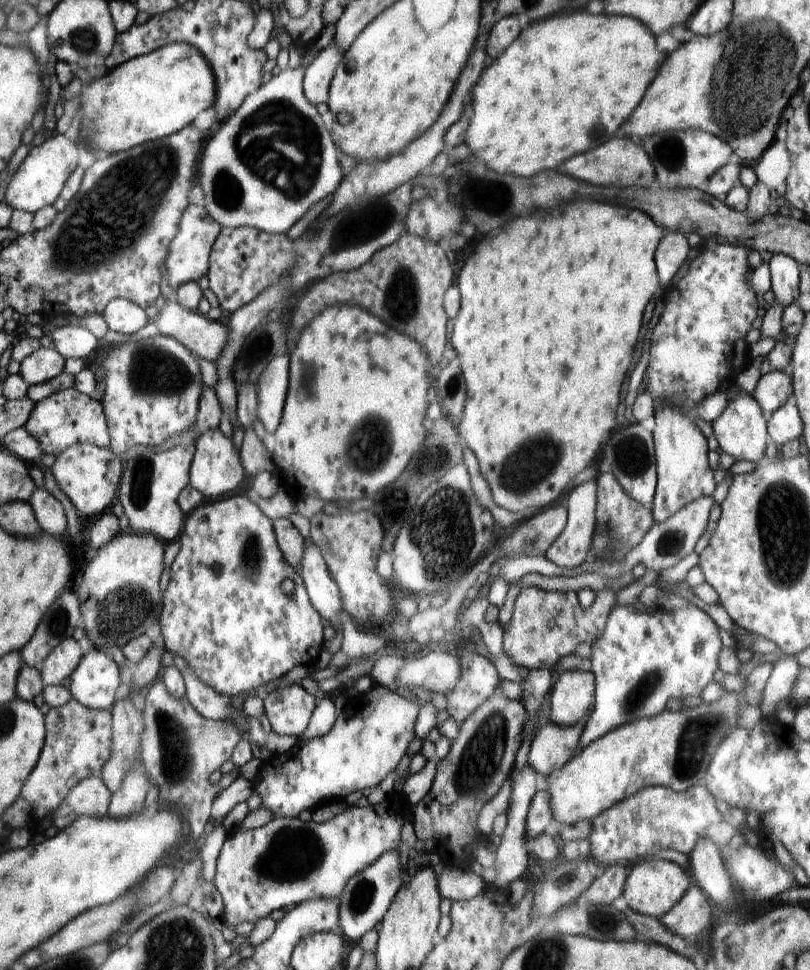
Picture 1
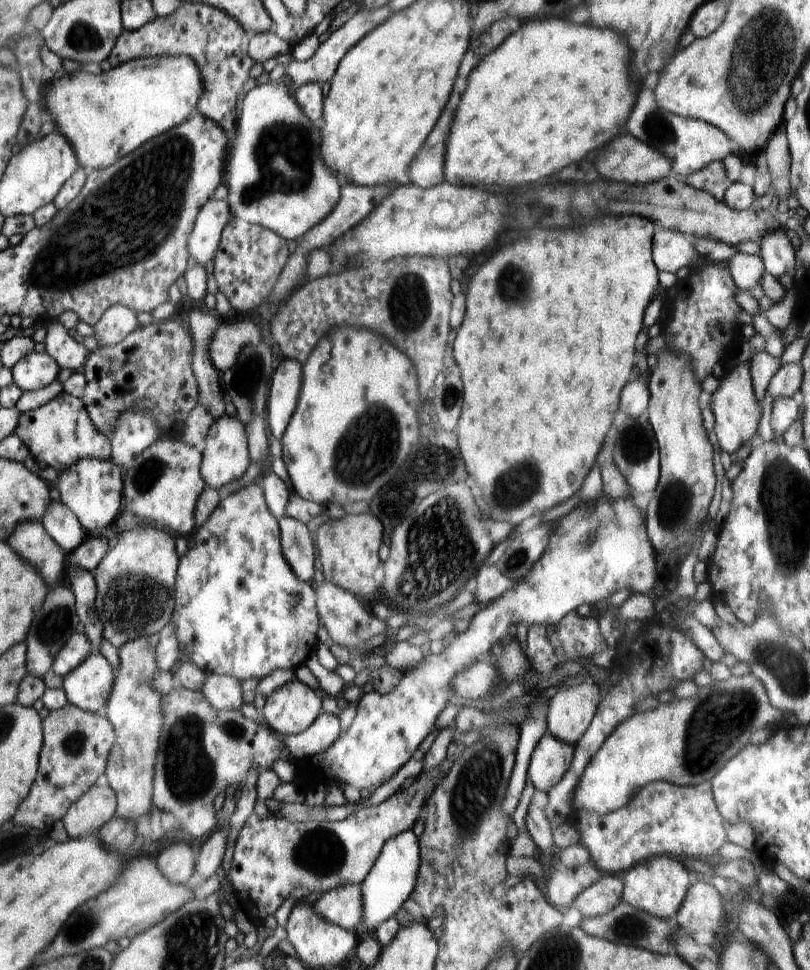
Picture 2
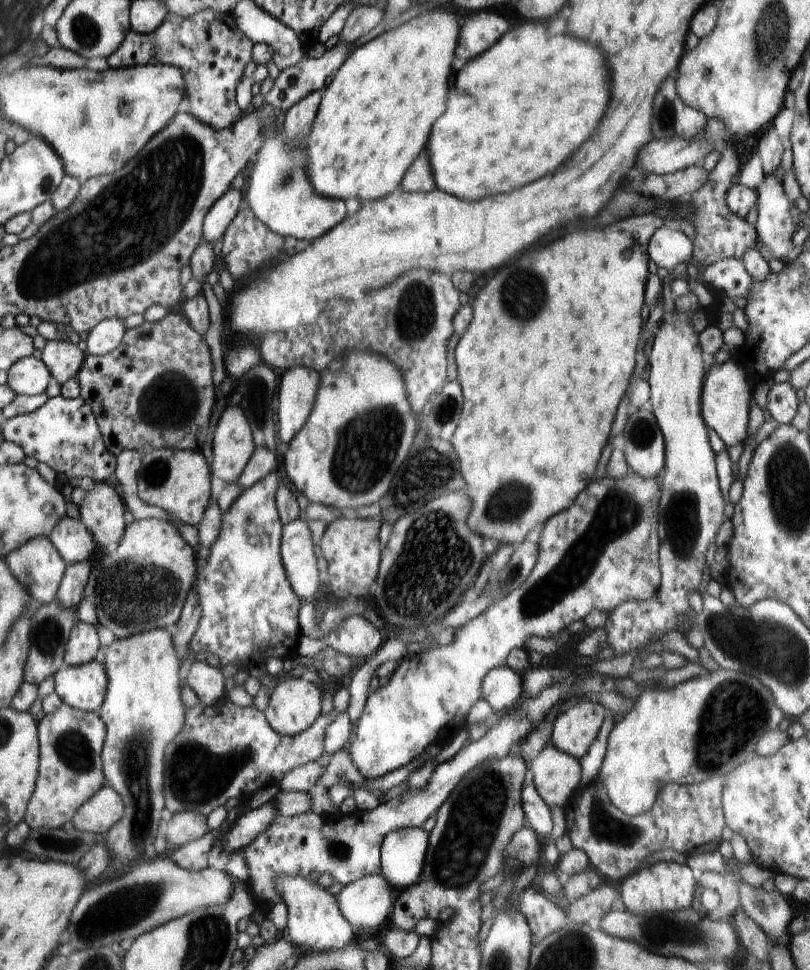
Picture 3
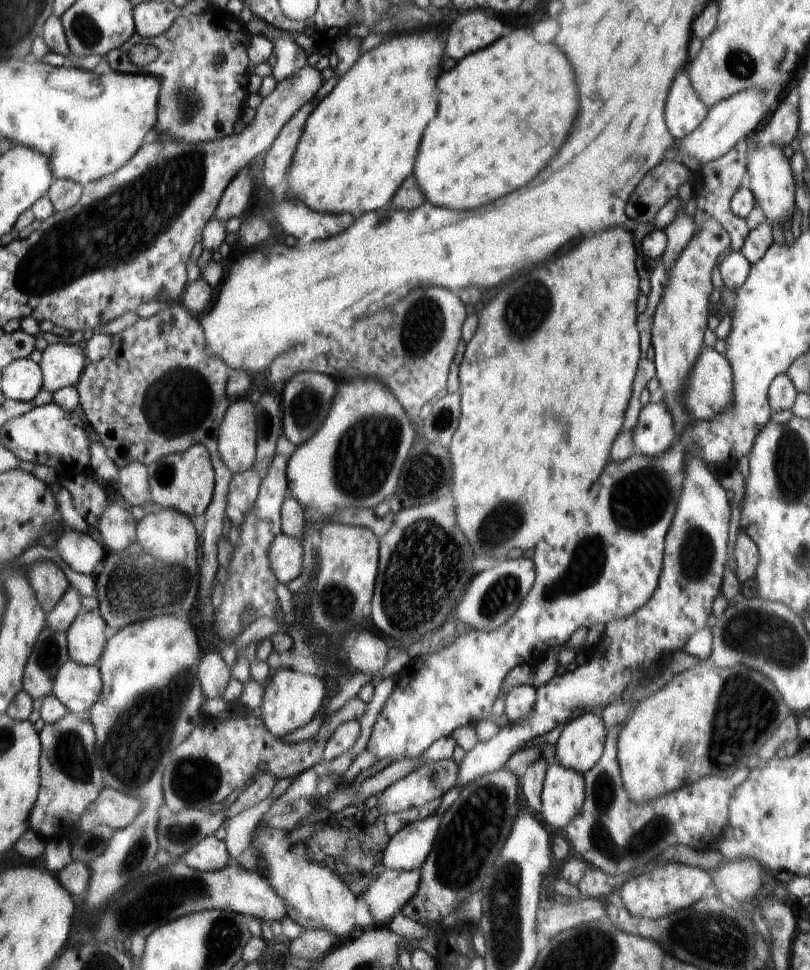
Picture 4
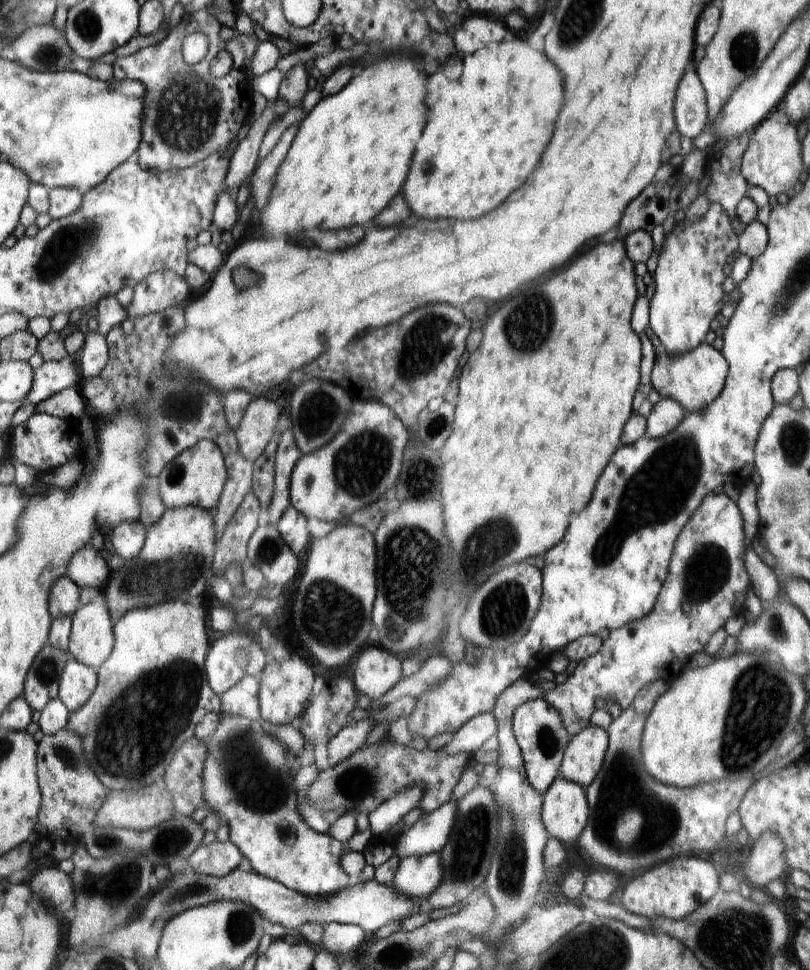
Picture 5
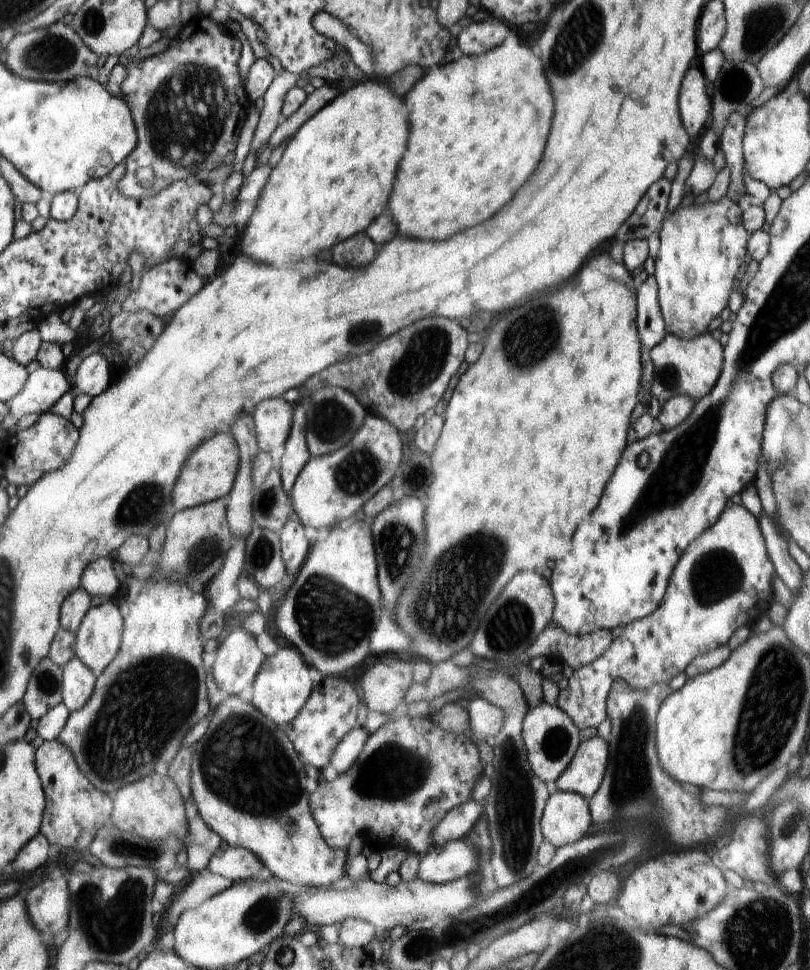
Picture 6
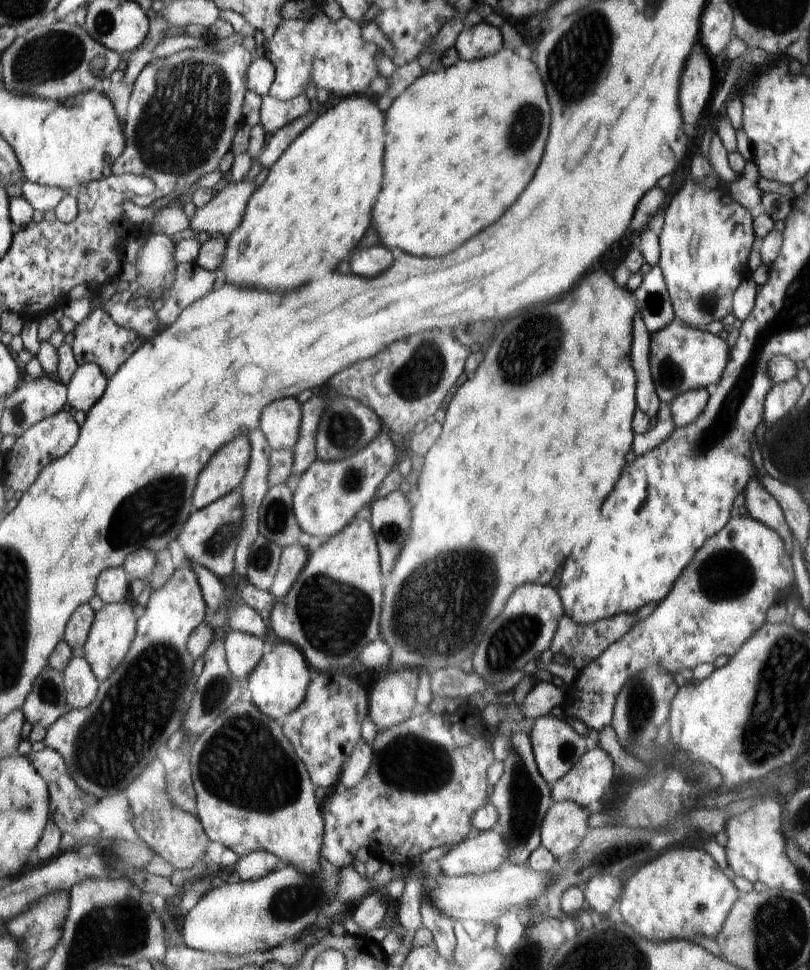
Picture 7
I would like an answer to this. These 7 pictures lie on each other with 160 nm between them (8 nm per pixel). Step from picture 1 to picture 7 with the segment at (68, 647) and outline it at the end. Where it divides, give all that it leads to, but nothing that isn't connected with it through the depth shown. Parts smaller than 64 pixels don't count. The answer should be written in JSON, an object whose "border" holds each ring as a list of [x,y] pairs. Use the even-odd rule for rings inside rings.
{"border":[[[126,600],[121,603],[104,603],[100,610],[95,612],[88,638],[84,643],[85,659],[91,665],[92,672],[99,679],[105,681],[119,666],[130,651],[131,644],[136,636],[136,616],[132,606]]]}

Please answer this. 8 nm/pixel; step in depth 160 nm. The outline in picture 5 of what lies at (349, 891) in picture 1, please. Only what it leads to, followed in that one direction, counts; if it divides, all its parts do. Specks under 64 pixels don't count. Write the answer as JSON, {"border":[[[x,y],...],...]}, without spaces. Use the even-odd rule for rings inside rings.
{"border":[[[456,801],[443,804],[436,811],[424,813],[407,832],[396,839],[394,855],[401,861],[411,856],[439,853],[451,838],[455,818]]]}

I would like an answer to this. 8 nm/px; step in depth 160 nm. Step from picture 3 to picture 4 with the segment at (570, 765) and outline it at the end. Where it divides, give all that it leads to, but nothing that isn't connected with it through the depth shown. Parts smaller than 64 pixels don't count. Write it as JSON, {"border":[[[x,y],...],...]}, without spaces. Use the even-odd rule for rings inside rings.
{"border":[[[551,761],[541,792],[539,818],[551,831],[564,834],[564,829],[580,812],[585,801],[585,778],[572,769]]]}

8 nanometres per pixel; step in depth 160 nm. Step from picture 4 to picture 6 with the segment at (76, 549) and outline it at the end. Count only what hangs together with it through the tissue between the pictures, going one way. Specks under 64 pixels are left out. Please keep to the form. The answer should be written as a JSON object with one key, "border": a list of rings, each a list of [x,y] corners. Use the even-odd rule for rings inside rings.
{"border":[[[102,557],[92,564],[88,564],[88,572],[84,572],[84,584],[82,588],[90,596],[100,596],[105,600],[118,592],[120,584],[112,568],[113,561],[108,557]]]}

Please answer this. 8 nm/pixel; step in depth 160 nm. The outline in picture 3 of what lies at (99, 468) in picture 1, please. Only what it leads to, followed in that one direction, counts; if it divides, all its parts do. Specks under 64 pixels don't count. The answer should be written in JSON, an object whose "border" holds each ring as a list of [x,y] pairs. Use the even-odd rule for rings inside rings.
{"border":[[[106,482],[96,483],[93,490],[86,492],[85,503],[79,507],[81,521],[95,542],[111,553],[125,535],[124,504]]]}

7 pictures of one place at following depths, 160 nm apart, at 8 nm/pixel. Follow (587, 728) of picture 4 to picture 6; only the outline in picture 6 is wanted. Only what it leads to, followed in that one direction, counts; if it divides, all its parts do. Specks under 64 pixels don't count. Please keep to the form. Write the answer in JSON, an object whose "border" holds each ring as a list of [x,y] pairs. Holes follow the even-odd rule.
{"border":[[[582,735],[580,746],[566,770],[553,784],[553,789],[578,793],[589,801],[600,788],[608,764],[608,742],[598,735],[585,740]]]}

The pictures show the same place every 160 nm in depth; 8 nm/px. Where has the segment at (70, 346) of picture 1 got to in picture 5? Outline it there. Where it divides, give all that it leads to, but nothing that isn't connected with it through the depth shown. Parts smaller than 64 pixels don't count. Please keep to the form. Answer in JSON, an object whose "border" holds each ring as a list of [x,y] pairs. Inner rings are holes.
{"border":[[[72,355],[64,356],[62,360],[44,361],[44,364],[35,370],[34,390],[27,400],[38,405],[59,391],[72,388],[81,378]]]}

